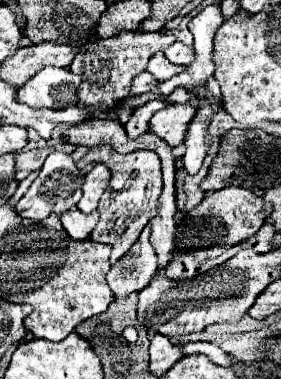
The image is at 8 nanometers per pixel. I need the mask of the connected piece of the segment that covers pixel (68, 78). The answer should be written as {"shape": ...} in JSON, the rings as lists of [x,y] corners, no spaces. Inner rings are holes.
{"shape":[[[45,68],[17,90],[17,102],[31,108],[65,108],[77,104],[81,78],[69,68]]]}

